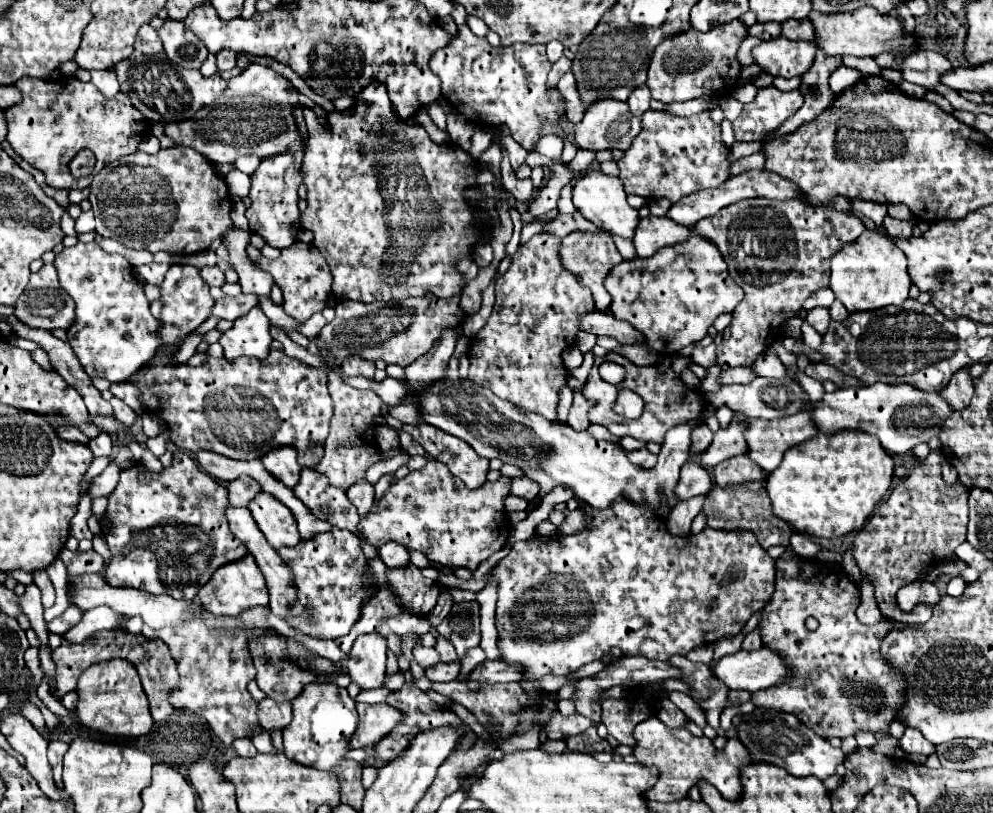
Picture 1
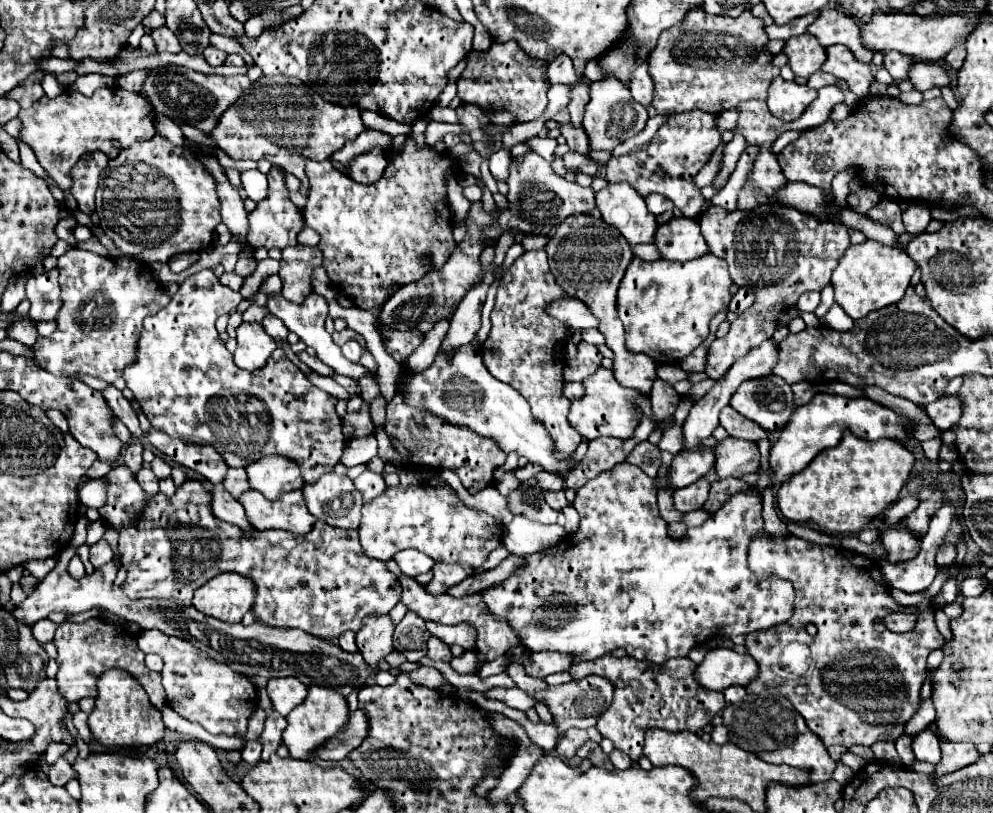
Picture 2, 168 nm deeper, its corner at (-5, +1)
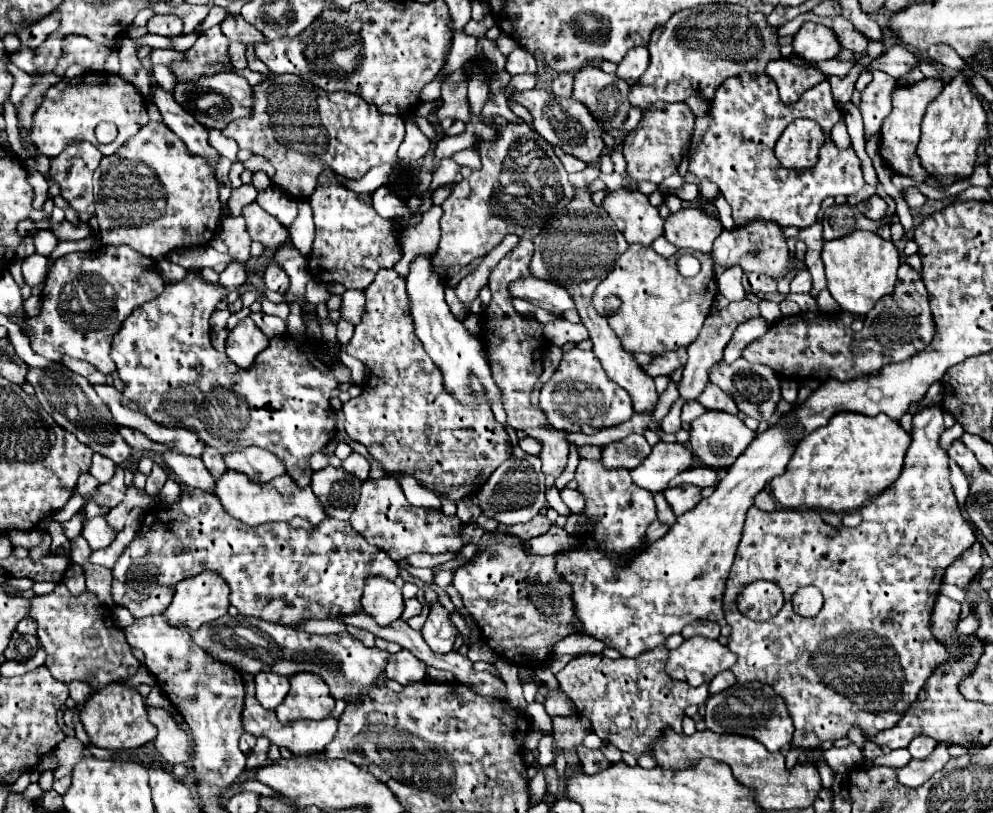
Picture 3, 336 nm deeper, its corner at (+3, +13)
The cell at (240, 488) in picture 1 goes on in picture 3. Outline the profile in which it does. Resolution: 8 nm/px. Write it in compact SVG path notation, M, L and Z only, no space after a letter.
M206 447L200 459L204 461L206 469L208 469L210 473L212 473L212 477L214 477L214 479L218 479L218 477L220 477L220 475L222 475L222 473L226 471L226 465L224 465L224 459L222 459L220 451L216 451L216 449L210 449L210 447Z

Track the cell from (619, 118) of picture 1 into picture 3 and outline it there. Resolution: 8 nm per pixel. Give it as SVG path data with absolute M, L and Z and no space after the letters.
M584 67L574 73L572 97L584 103L606 131L618 129L628 117L628 85L616 75L608 75L598 67Z

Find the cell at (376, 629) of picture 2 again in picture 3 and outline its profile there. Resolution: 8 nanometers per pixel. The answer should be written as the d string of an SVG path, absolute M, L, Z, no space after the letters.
M368 577L362 595L362 607L380 625L396 621L404 611L402 591L386 577Z

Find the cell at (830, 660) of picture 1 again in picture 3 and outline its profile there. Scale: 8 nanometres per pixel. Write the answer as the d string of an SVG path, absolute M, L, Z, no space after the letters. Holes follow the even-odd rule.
M932 407L926 409L922 413L914 415L914 429L912 429L912 445L906 453L904 459L904 469L902 475L896 479L896 483L892 483L888 489L884 489L884 493L880 493L880 497L874 497L868 505L864 505L862 509L862 523L854 529L850 527L830 527L828 523L822 521L820 513L814 509L774 509L770 513L760 511L756 507L748 509L746 515L746 523L744 523L744 533L742 533L742 541L738 545L738 553L732 565L732 573L728 577L728 585L724 591L724 613L726 613L726 623L732 627L732 633L728 637L730 641L730 651L736 653L738 661L732 667L732 673L736 675L738 683L750 683L750 681L760 681L770 685L786 703L786 709L794 721L794 739L792 743L796 747L818 747L824 741L836 741L840 737L846 737L846 733L856 725L860 725L860 729L864 731L864 735L872 737L878 731L890 729L892 725L896 725L896 721L900 721L900 717L904 717L904 711L916 701L922 685L928 681L928 677L934 673L934 669L938 669L942 663L946 663L948 659L956 657L960 659L962 655L968 653L968 649L958 649L956 653L952 653L948 647L944 647L940 641L934 639L934 635L930 633L930 613L934 607L934 599L940 595L940 583L944 577L946 567L950 567L966 549L972 547L972 543L976 541L972 529L968 527L968 523L964 521L958 505L956 505L956 495L954 495L954 487L950 483L950 469L948 469L948 455L946 451L940 447L940 435L944 433L944 421L942 421L942 409ZM752 581L776 581L776 585L782 587L784 593L784 607L780 609L780 613L772 619L772 621L752 621L742 617L740 609L736 609L736 597L740 595L740 589L744 589L744 585L752 583ZM806 585L816 585L822 595L824 595L824 607L820 609L820 613L816 617L800 617L798 613L794 613L790 597Z

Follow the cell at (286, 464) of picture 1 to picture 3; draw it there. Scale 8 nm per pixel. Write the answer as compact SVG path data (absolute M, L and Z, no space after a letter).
M246 447L236 453L226 453L224 463L228 469L246 473L250 479L256 479L260 483L268 483L274 477L286 473L284 463L274 453L268 453L260 447Z

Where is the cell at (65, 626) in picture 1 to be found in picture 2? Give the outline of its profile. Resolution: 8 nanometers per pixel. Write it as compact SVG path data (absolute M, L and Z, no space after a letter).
M44 619L44 621L38 621L34 627L32 627L32 633L34 637L40 641L40 643L46 643L46 641L52 641L54 633L56 633L56 625L54 621L50 619Z

